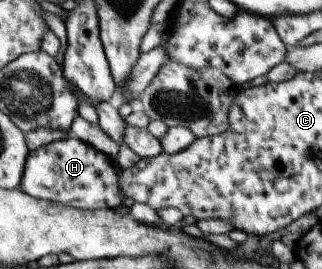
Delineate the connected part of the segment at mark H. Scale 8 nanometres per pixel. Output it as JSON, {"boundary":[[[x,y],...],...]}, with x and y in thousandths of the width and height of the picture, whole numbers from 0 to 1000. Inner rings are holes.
{"boundary":[[[205,509],[93,561],[62,677],[62,703],[112,740],[217,762],[236,777],[373,773],[391,725],[373,710],[373,643],[360,599],[261,524]]]}

